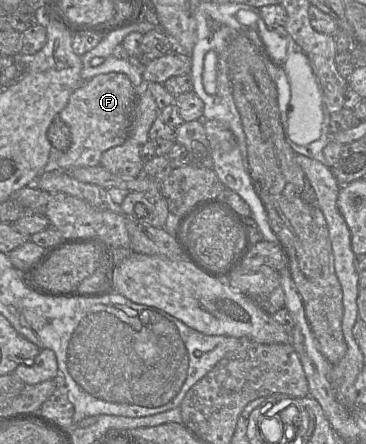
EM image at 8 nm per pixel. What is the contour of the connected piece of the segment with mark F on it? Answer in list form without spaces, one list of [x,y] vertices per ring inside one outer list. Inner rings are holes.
[[[123,73],[99,74],[84,82],[70,96],[66,107],[59,113],[71,132],[71,146],[67,151],[52,147],[49,163],[61,170],[100,165],[102,154],[122,145],[129,137],[134,117],[137,90]]]

